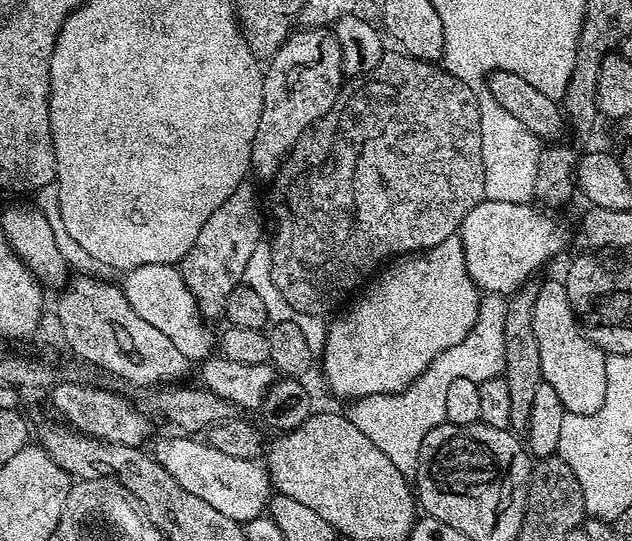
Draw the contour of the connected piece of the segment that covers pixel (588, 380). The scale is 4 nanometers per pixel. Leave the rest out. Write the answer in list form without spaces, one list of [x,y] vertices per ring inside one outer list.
[[[564,282],[541,283],[539,293],[535,297],[533,310],[533,324],[535,325],[535,341],[539,341],[539,365],[542,380],[559,393],[559,401],[563,401],[566,412],[571,415],[590,415],[603,405],[603,397],[607,397],[607,365],[606,352],[599,350],[581,331],[577,322],[577,315],[571,309],[567,289]]]

